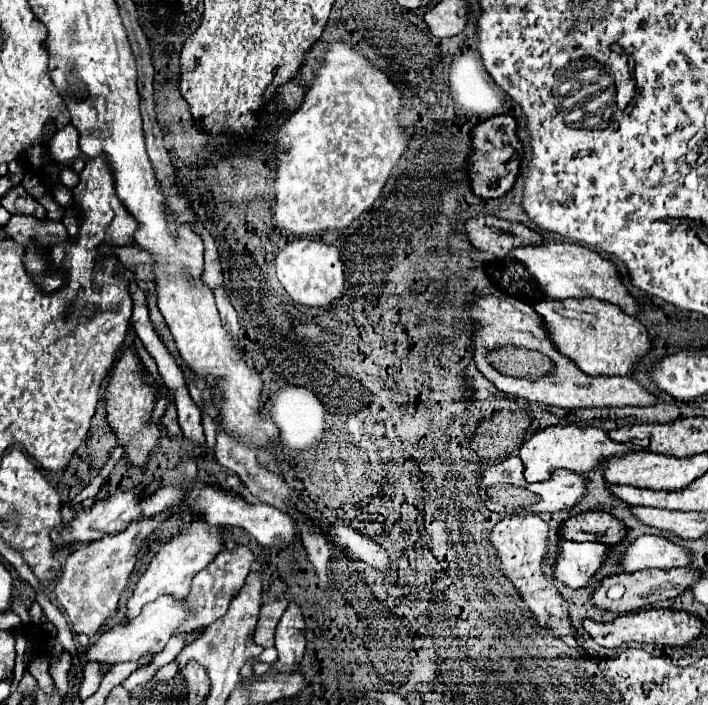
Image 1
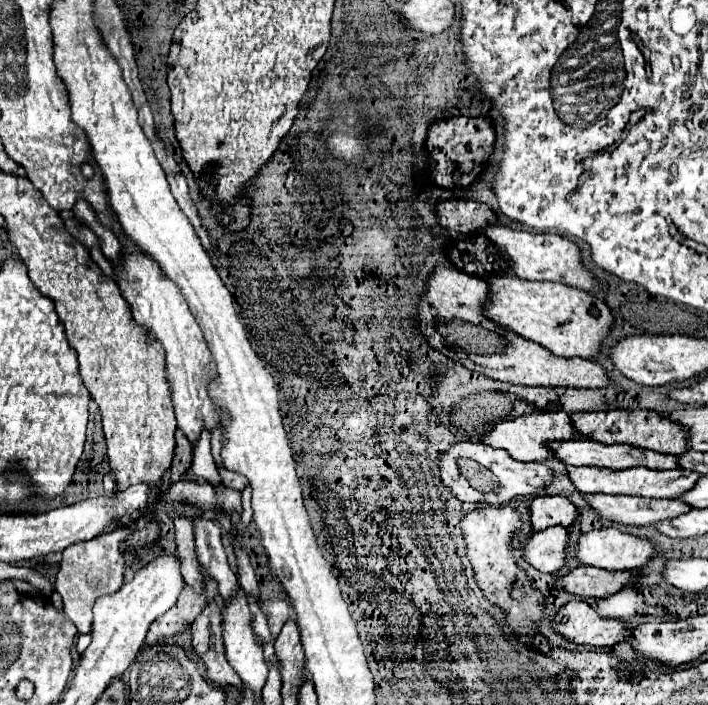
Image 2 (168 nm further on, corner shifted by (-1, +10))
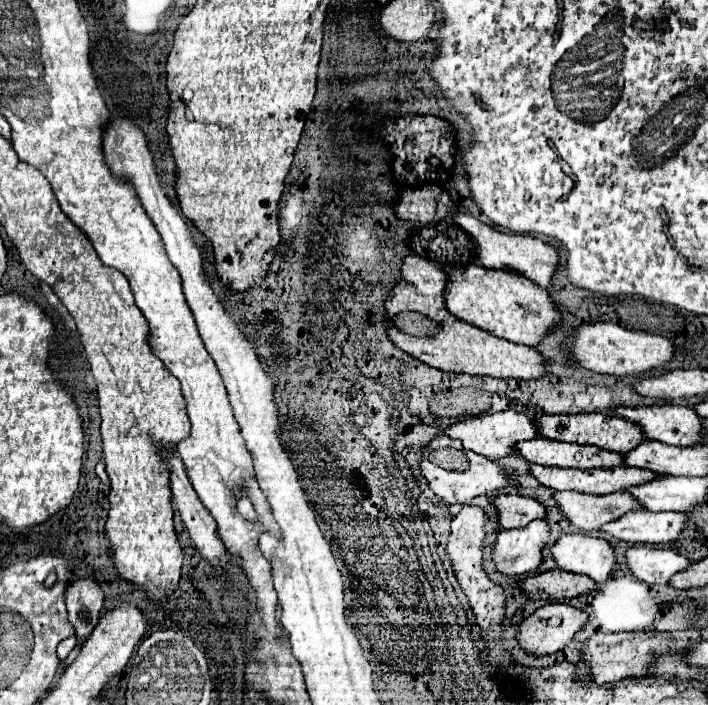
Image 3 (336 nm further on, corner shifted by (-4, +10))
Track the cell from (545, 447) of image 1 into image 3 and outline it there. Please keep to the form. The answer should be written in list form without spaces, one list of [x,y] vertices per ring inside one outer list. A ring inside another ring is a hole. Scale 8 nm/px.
[[[514,410],[496,412],[496,414],[488,414],[488,416],[480,416],[480,418],[470,418],[470,420],[456,422],[450,428],[446,428],[444,434],[450,436],[450,438],[460,440],[466,450],[472,450],[476,454],[482,454],[482,456],[488,456],[488,458],[494,458],[494,460],[516,454],[516,444],[518,442],[534,440],[534,438],[540,436],[534,418],[528,418],[526,414],[518,414]]]

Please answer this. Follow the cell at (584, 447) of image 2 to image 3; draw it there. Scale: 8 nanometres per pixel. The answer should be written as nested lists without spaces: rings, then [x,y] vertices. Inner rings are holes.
[[[526,440],[518,450],[532,464],[560,466],[560,468],[616,468],[624,466],[624,454],[602,450],[596,446],[580,446],[558,440]]]

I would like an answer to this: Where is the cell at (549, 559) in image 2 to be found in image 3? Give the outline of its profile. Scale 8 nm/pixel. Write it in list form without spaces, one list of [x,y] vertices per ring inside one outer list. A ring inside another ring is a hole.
[[[532,520],[526,528],[500,530],[494,546],[496,568],[508,576],[538,572],[542,564],[542,548],[548,542],[548,520]]]

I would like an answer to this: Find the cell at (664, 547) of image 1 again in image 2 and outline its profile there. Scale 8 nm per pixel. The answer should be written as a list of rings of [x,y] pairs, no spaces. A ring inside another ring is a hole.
[[[601,528],[601,530],[591,530],[577,540],[575,558],[581,566],[595,566],[609,572],[623,572],[623,570],[633,570],[647,564],[655,554],[657,554],[657,548],[653,546],[653,542],[645,538],[637,538],[617,528]]]

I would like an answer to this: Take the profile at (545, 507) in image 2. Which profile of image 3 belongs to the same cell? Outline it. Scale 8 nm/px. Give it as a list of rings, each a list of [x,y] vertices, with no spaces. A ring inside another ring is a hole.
[[[500,494],[494,498],[500,514],[502,528],[524,528],[536,518],[546,518],[546,506],[534,498],[524,498],[518,494]]]

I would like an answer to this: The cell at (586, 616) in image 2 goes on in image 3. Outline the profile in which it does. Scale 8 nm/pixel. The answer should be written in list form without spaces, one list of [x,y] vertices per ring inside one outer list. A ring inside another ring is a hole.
[[[546,604],[520,624],[518,640],[534,656],[564,650],[574,636],[588,626],[588,612],[570,604]]]

